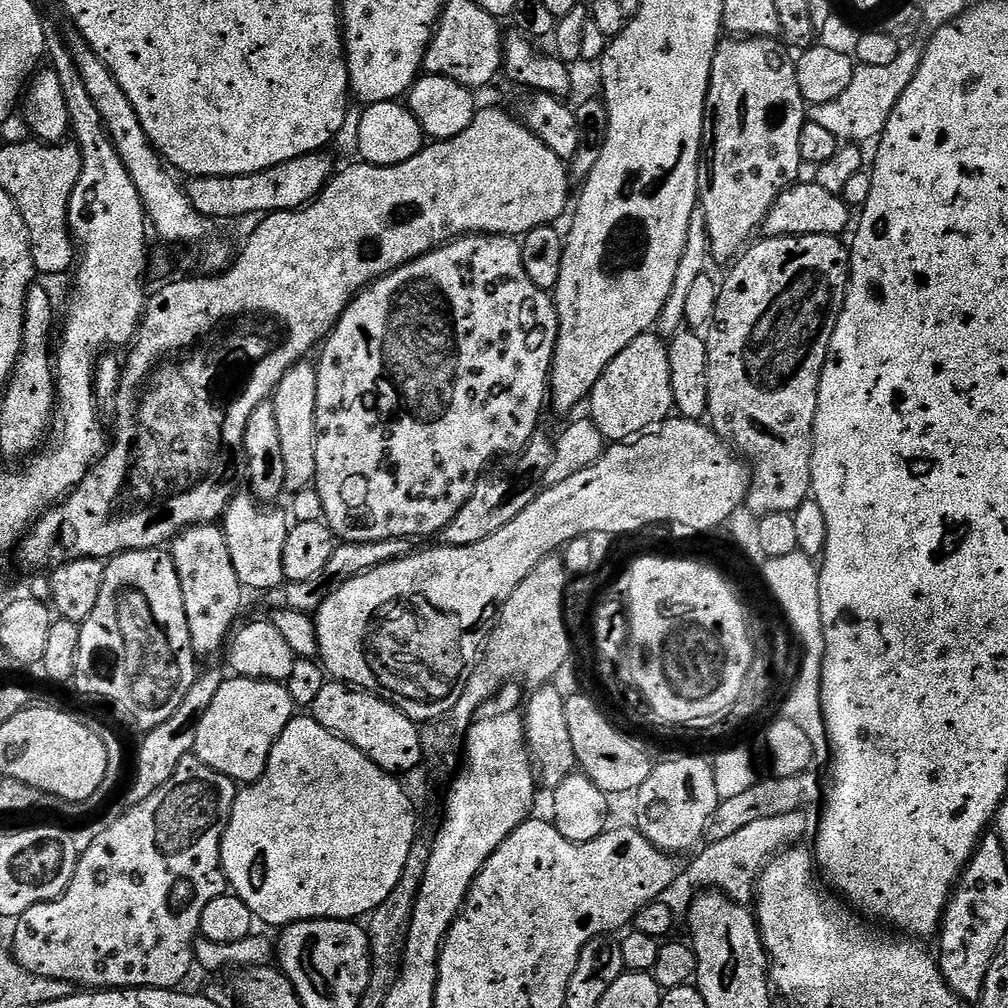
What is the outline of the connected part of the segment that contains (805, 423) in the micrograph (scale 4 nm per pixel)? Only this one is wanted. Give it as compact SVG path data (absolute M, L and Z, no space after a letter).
M826 234L771 236L757 239L728 270L728 277L725 278L724 284L722 280L719 285L720 293L714 310L714 318L706 329L709 354L709 402L706 416L710 421L712 431L717 432L723 438L724 443L750 465L746 508L753 512L753 517L793 514L798 511L805 500L809 499L812 490L812 435L818 410L820 375L828 357L834 326L837 325L841 310L844 308L850 275L850 248L841 237Z

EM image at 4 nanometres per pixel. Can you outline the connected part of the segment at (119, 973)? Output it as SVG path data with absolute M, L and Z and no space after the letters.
M185 758L180 764L180 769L162 786L162 790L154 790L150 798L141 804L133 804L127 810L125 816L120 816L109 828L104 828L80 853L80 860L74 870L74 878L70 886L56 900L42 902L30 906L15 921L16 929L12 932L12 944L10 951L13 959L22 970L28 970L30 974L38 974L38 978L58 978L62 982L70 982L84 990L119 990L122 988L167 988L176 990L180 984L194 969L194 957L192 955L192 942L196 939L200 930L202 910L206 910L209 902L214 898L225 895L226 881L224 869L220 867L220 847L226 826L232 817L232 807L236 801L238 785L226 774L218 774L213 768L208 768L202 761L195 758Z

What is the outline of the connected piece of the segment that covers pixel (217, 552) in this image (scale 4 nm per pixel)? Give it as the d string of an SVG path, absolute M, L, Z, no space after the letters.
M197 524L195 528L184 529L171 541L170 555L182 586L182 602L186 606L186 626L190 626L192 649L197 657L212 656L229 643L246 595L234 570L234 562L230 562L226 538L216 524Z

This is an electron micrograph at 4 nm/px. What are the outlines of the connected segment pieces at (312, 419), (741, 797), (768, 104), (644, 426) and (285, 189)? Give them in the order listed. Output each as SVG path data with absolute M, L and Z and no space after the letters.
M301 362L294 365L278 382L270 402L278 421L278 435L282 445L282 459L286 465L285 489L295 494L303 488L313 487L318 470L316 453L316 411L318 410L318 374L316 364Z
M805 770L790 778L776 778L773 776L759 779L756 784L746 790L745 793L738 794L737 797L721 800L716 808L712 821L706 833L710 842L726 841L738 834L743 827L750 826L759 819L774 818L775 815L788 814L803 811L814 803L821 801L824 788L819 778L812 773L812 770Z
M776 38L721 39L712 59L708 97L704 103L704 142L698 174L698 206L706 212L706 230L713 261L724 265L735 261L761 231L776 199L797 183L800 164L798 138L802 138L804 123L806 103L798 86L796 65L788 57L785 45Z
M655 331L643 332L610 366L606 366L592 387L590 417L608 442L628 442L655 429L673 415L668 344Z
M324 150L311 152L254 174L197 176L187 181L189 184L186 184L186 191L194 210L198 210L198 214L213 222L240 220L243 216L259 217L269 212L299 210L311 204L328 187L334 175L332 160L328 154Z

